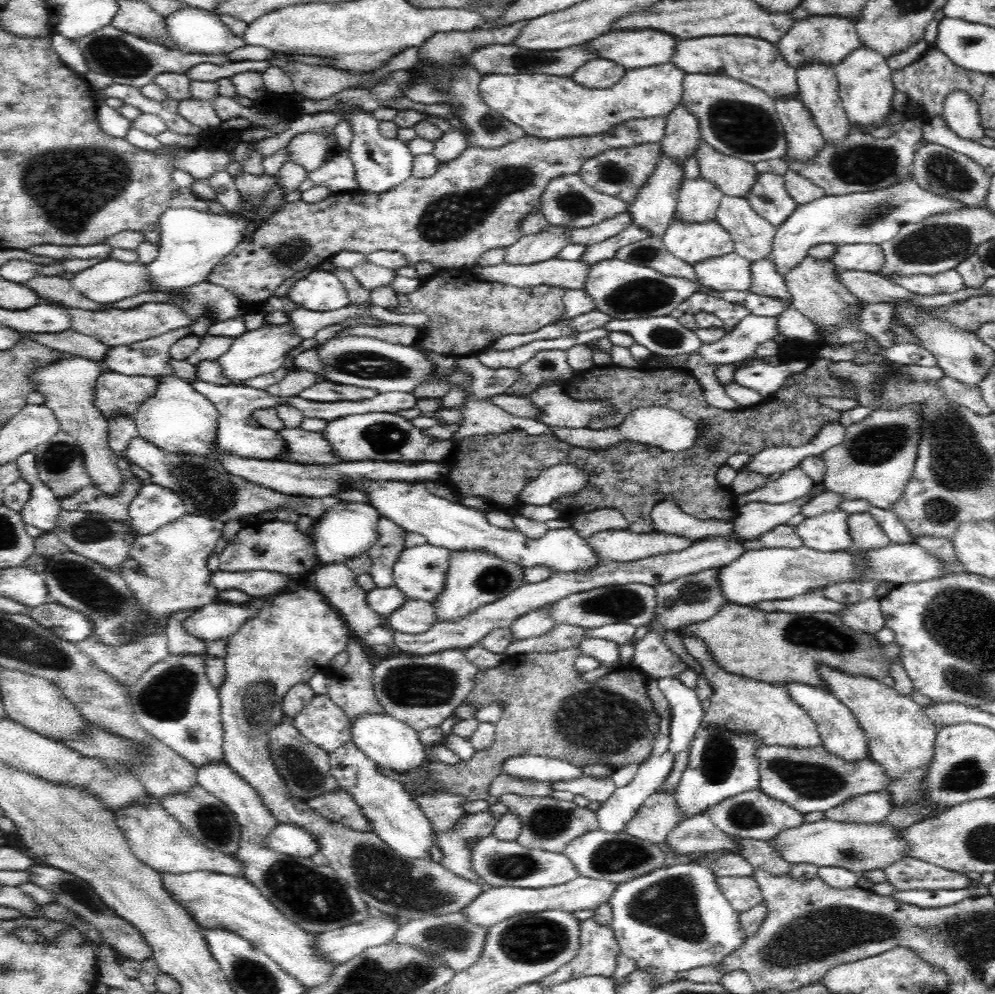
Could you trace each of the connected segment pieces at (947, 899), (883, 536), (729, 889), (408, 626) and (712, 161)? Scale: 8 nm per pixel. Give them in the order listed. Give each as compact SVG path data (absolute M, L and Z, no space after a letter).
M968 887L956 890L940 888L940 890L904 890L890 894L894 899L906 904L915 904L921 908L939 908L952 906L956 902L962 902L964 898L970 898L974 892Z
M868 512L849 515L849 526L848 532L856 549L867 551L891 543L890 537Z
M723 876L716 881L738 915L763 902L761 888L752 877Z
M410 597L388 617L389 624L394 630L408 634L422 634L430 630L435 623L433 605Z
M703 140L694 155L698 160L700 177L712 181L728 196L746 198L760 173L754 163L722 154Z

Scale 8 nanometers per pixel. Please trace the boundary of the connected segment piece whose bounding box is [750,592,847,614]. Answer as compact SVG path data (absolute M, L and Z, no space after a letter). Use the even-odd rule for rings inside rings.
M822 592L801 594L791 599L764 600L760 604L750 604L764 612L830 612L839 613L847 604L828 599Z

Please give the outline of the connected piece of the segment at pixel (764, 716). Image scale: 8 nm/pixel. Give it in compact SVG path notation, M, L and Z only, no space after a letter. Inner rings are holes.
M683 636L687 652L702 666L708 684L713 688L710 706L705 712L704 725L716 725L736 733L754 733L764 746L815 747L822 745L817 724L798 706L784 686L732 674L713 661L706 642L698 636Z

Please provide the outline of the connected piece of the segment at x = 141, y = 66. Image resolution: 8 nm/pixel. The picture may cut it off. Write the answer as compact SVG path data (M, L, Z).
M106 25L96 30L88 36L82 36L76 40L89 70L108 74L116 84L127 84L138 88L146 86L153 82L154 77L159 72L178 72L185 74L192 66L208 62L216 65L223 65L229 59L227 55L222 54L198 54L193 52L184 52L173 45L162 45L152 43L129 32L124 32L114 26Z

